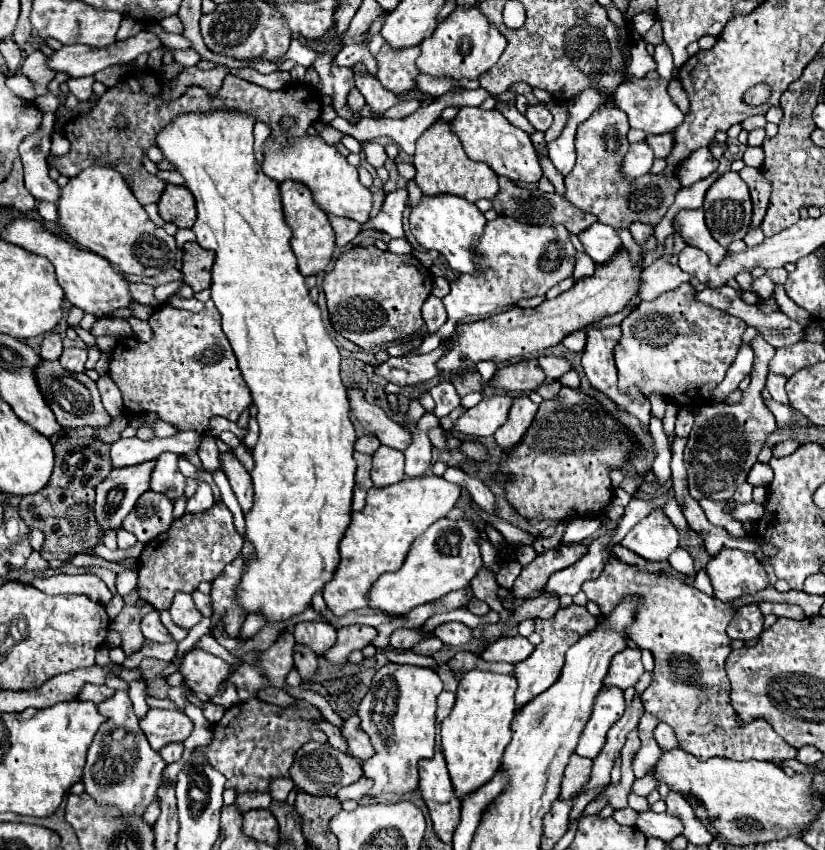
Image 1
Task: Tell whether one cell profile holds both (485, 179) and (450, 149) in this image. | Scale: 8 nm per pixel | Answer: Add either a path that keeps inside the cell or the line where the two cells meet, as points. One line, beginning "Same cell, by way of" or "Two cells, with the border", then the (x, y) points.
Same cell, by way of (473, 166)

